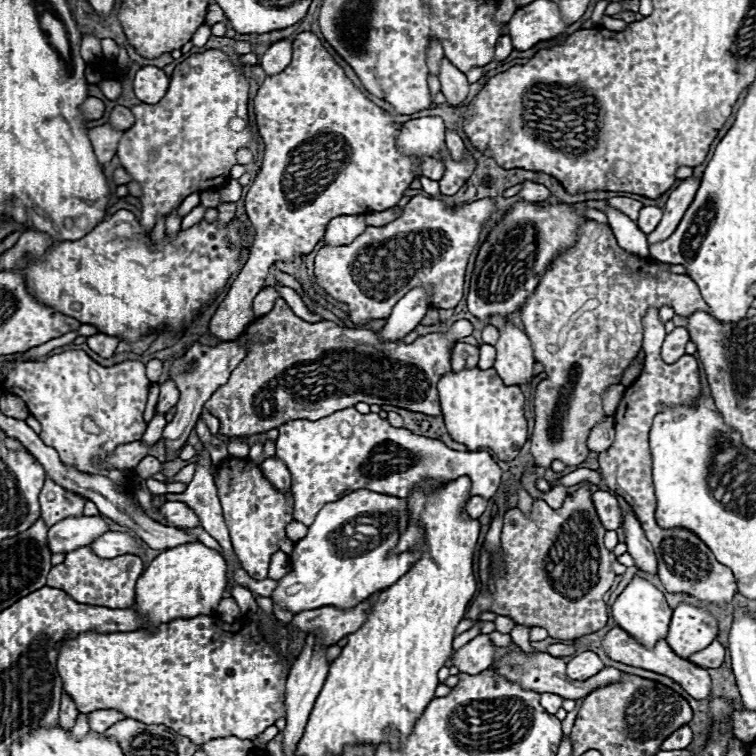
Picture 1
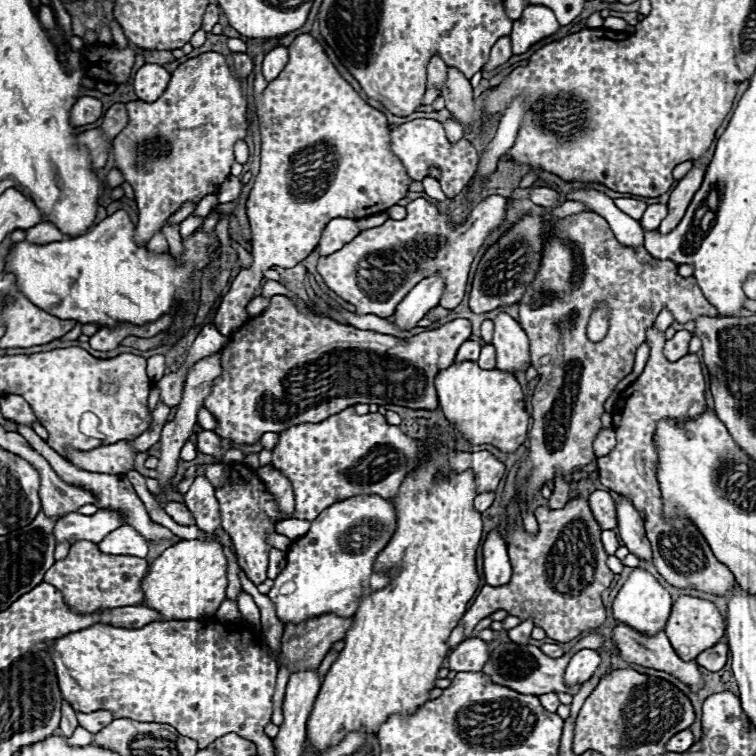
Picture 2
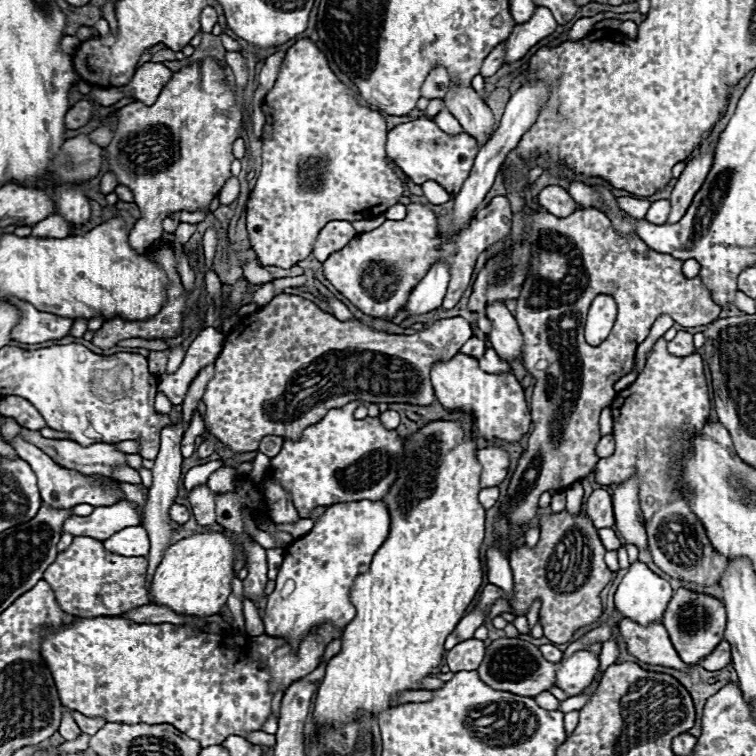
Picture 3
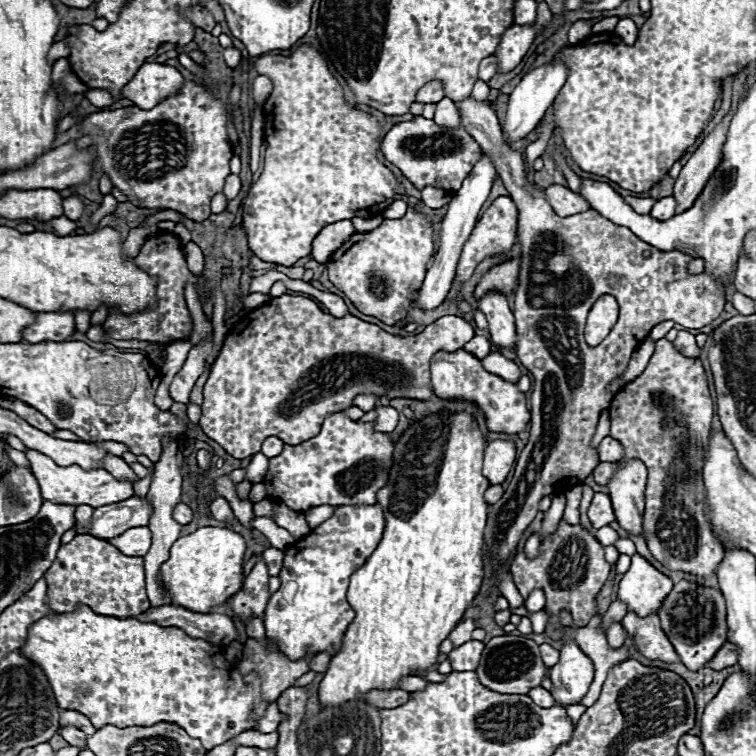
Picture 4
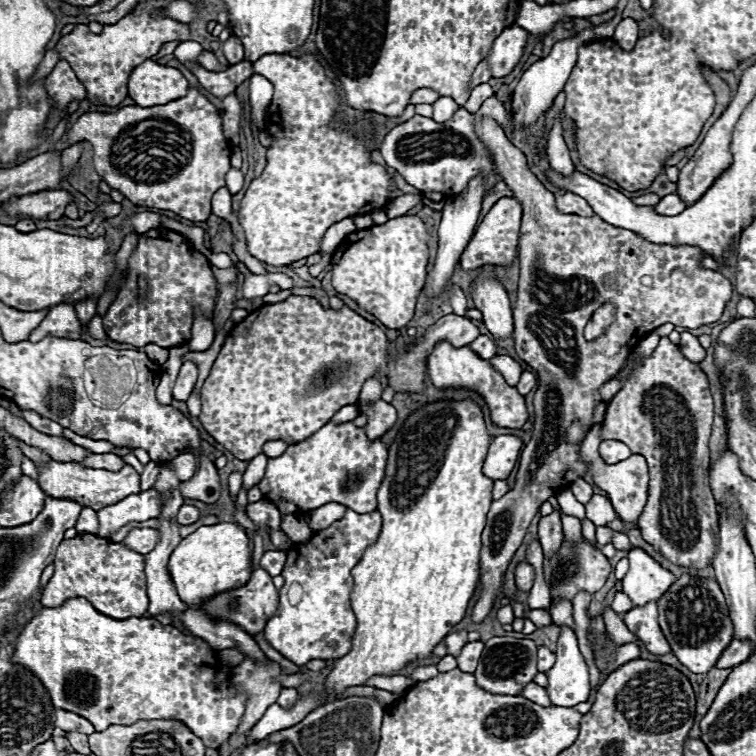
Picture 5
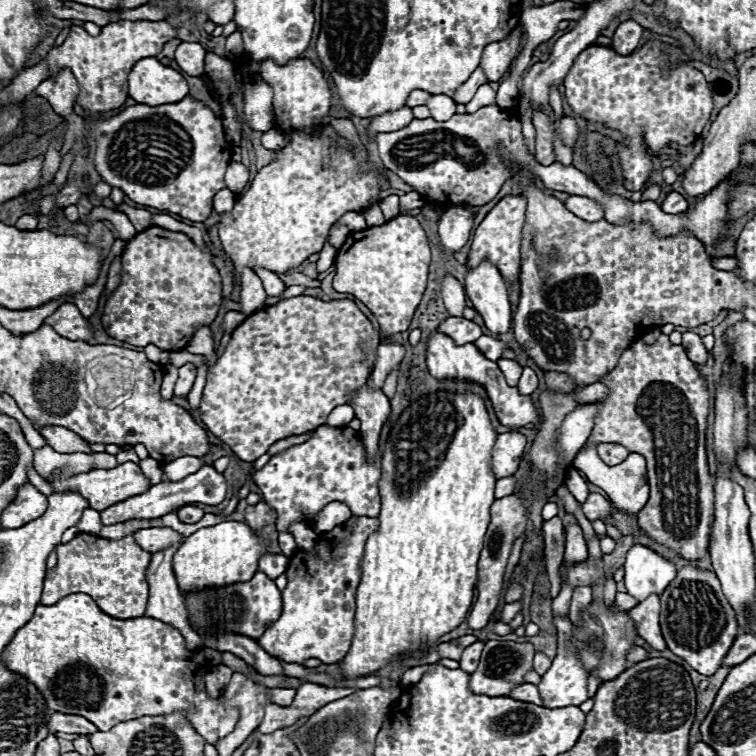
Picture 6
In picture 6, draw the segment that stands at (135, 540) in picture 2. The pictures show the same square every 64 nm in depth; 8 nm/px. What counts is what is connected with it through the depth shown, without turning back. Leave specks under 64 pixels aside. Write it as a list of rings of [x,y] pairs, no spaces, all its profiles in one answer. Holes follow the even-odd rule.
[[[142,528],[134,532],[136,544],[146,552],[158,552],[172,542],[182,542],[182,536],[172,528]]]

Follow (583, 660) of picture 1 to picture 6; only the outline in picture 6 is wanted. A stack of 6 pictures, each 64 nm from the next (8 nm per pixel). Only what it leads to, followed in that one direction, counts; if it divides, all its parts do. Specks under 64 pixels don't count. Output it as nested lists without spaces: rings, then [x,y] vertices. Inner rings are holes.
[[[554,618],[554,624],[558,628],[558,652],[552,660],[552,666],[542,676],[542,682],[538,684],[540,696],[544,696],[546,708],[564,708],[564,706],[580,706],[584,700],[588,700],[588,670],[582,666],[582,660],[576,658],[576,646],[572,644],[572,624],[568,618]]]

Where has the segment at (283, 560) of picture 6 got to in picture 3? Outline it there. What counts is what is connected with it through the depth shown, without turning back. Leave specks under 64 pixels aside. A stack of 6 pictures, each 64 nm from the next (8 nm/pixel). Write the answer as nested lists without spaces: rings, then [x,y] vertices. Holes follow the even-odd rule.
[[[270,548],[268,550],[268,578],[270,580],[276,578],[282,560],[284,560],[284,550],[282,548]]]

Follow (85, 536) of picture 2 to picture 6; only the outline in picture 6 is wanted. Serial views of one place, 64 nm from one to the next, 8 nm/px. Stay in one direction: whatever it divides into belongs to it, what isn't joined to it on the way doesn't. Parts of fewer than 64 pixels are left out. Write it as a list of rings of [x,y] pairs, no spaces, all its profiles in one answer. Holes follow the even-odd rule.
[[[202,466],[196,474],[186,476],[184,480],[180,480],[176,484],[160,482],[160,484],[150,486],[150,490],[146,490],[138,496],[130,496],[130,498],[126,498],[126,500],[122,500],[114,506],[108,506],[106,510],[100,512],[100,516],[102,516],[104,526],[120,524],[120,522],[126,522],[126,520],[132,520],[132,518],[138,518],[138,520],[160,518],[164,514],[170,514],[172,508],[178,508],[178,506],[184,506],[184,504],[190,504],[190,502],[200,502],[200,504],[208,504],[208,506],[220,504],[226,498],[226,490],[228,490],[228,484],[226,484],[224,476],[220,472],[216,472],[214,466]]]

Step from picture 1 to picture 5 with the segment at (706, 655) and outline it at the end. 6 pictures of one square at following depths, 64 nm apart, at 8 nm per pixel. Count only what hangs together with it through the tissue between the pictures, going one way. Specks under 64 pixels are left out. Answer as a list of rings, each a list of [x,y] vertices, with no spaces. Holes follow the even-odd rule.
[[[732,640],[726,650],[720,654],[716,668],[734,668],[738,664],[742,664],[744,660],[748,660],[748,656],[752,654],[752,644],[748,642],[740,642],[740,640]]]

